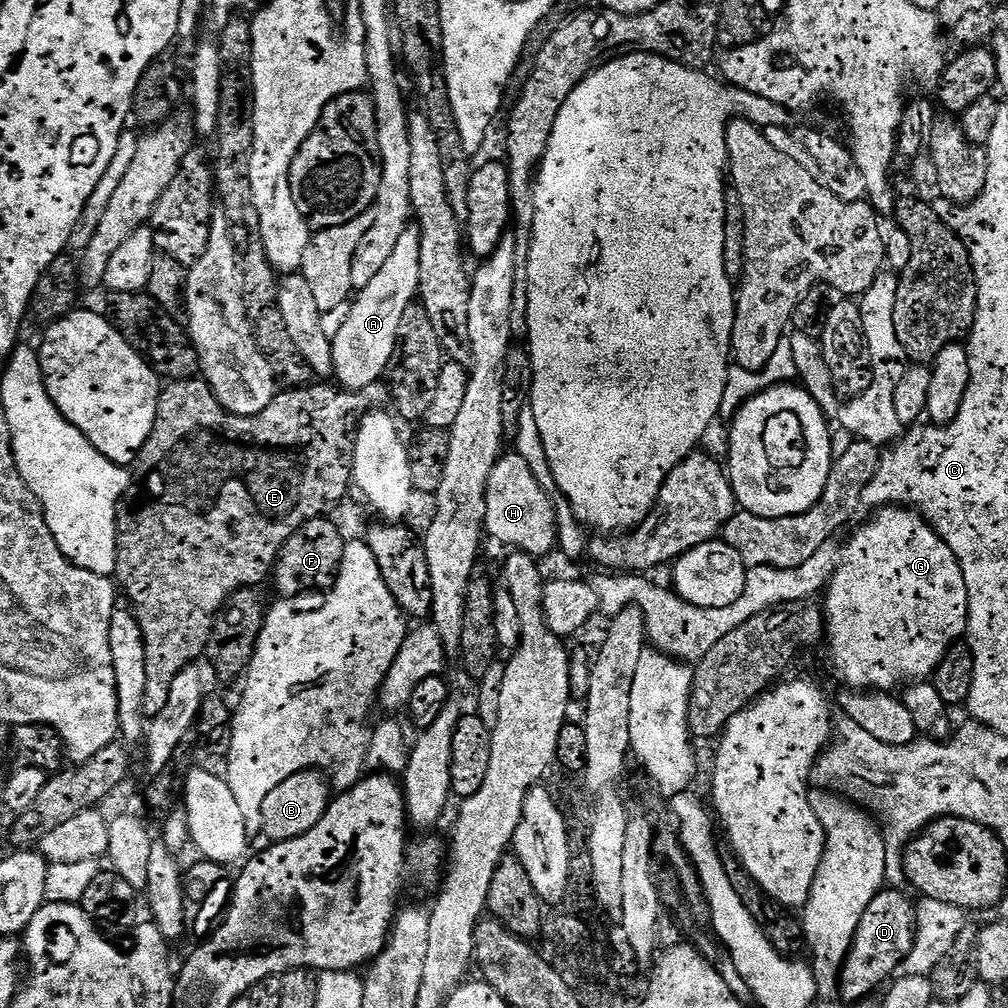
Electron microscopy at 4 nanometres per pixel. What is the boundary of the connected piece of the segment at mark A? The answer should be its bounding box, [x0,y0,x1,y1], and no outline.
[331,226,420,389]

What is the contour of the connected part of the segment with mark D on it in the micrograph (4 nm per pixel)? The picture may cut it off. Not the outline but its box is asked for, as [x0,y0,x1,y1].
[838,886,916,1002]

